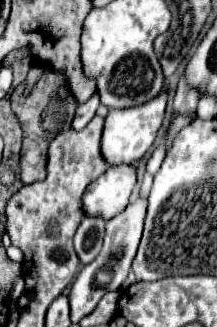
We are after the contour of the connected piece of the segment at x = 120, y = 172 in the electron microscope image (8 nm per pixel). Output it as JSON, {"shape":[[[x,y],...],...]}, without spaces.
{"shape":[[[136,164],[110,166],[84,192],[82,202],[86,216],[102,216],[104,220],[114,218],[128,206],[134,186],[136,186]]]}

